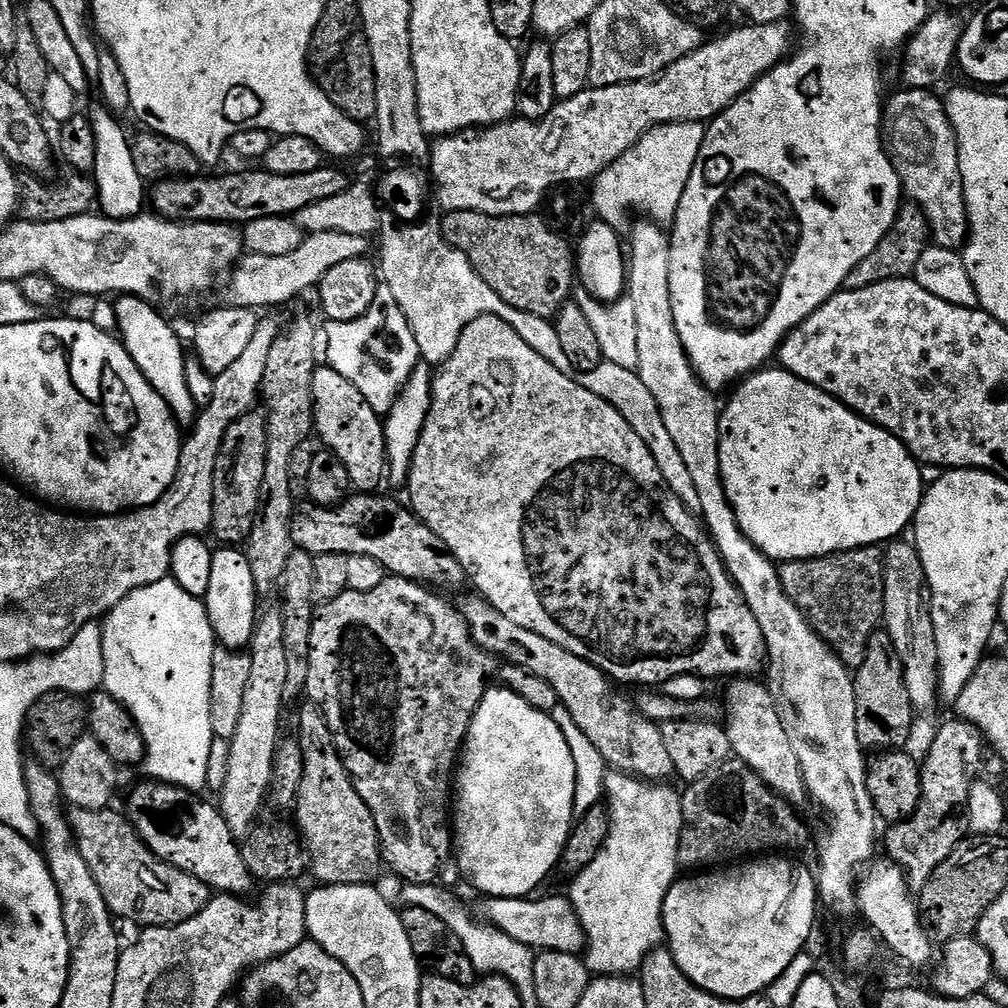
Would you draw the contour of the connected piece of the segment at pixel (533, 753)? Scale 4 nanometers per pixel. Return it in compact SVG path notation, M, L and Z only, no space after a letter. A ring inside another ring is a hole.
M503 686L489 687L482 698L478 710L472 716L472 725L468 737L464 739L462 755L454 773L454 864L460 867L460 872L477 888L484 892L485 897L510 896L513 898L528 898L532 892L561 863L564 847L572 833L574 823L574 790L576 789L576 771L574 758L570 755L570 746L566 746L566 738L562 738L562 730L552 721L551 715L542 710L534 710L530 702L518 698L509 688Z

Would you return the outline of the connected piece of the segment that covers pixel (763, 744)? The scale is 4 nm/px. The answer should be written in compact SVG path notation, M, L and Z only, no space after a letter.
M736 678L731 681L728 693L724 696L724 704L728 707L728 724L726 731L730 738L732 756L741 760L766 786L770 786L783 800L793 806L808 804L810 797L804 784L802 766L798 766L798 754L790 746L790 738L786 738L786 730L782 730L782 722L778 718L778 710L774 706L774 698L770 694L767 683L760 684L756 678Z

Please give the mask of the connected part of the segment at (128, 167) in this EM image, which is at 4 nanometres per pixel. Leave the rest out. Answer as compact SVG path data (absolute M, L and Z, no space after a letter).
M97 102L86 112L94 130L94 166L91 177L96 182L96 204L103 215L112 220L129 220L146 208L146 181L134 166L130 132L119 124L117 117L103 103Z

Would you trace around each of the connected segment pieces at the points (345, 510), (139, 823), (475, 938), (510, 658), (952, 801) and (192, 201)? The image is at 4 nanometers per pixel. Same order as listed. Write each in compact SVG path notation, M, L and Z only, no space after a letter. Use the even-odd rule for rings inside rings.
M352 494L347 499L333 507L324 507L321 504L313 502L297 503L296 509L292 512L292 547L293 549L309 552L312 557L321 556L322 554L342 554L343 556L365 556L366 558L374 558L374 562L382 562L385 573L393 576L401 576L407 580L414 580L418 584L431 586L436 590L444 590L440 588L460 588L466 584L466 577L464 575L464 567L458 562L458 558L454 554L450 554L450 550L446 546L446 542L442 542L442 538L438 538L438 534L434 534L434 530L430 530L430 526L426 526L417 518L415 512L411 507L399 504L396 500L391 500L388 496L380 496L381 494Z
M140 784L128 800L126 815L155 856L198 878L213 893L243 897L254 885L241 845L230 834L226 818L215 803L199 800L195 791L173 784Z
M435 883L430 884L408 884L404 892L404 904L409 908L421 908L430 910L450 926L450 930L460 938L462 946L468 949L468 957L472 965L476 967L477 973L491 974L493 976L505 976L511 984L517 986L528 986L532 983L532 962L534 959L533 949L524 944L514 942L505 932L499 932L491 924L484 922L475 924L472 916L451 896L448 892L436 888Z
M471 595L462 597L458 607L474 642L504 664L517 664L550 682L560 699L559 707L567 710L570 718L578 722L578 730L590 738L609 769L653 782L667 781L667 776L673 775L660 725L643 716L631 699L627 700L622 693L616 692L617 685L598 670L598 666L578 658L578 654L570 654L570 650L550 642L550 638L542 638L542 634L534 634L534 630L510 622L506 614L494 610L483 596Z
M951 718L936 732L932 745L928 748L924 760L920 764L920 777L922 778L922 798L914 810L914 814L908 820L900 824L891 825L887 829L888 837L883 837L882 844L888 847L887 859L900 868L905 882L912 890L919 890L926 886L930 874L938 870L942 862L946 862L949 854L960 847L960 841L966 836L966 813L968 811L968 799L970 798L970 786L977 779L976 771L980 768L980 747L985 747L985 739L979 729L970 722L959 718Z
M322 166L318 170L310 170L310 174L270 174L263 170L257 172L232 172L229 176L185 176L183 178L161 178L151 185L150 208L157 216L166 220L181 222L227 222L233 226L243 226L258 218L267 216L293 217L306 206L314 206L314 202L322 202L325 198L334 198L342 194L350 183L350 177L343 172L343 167Z

